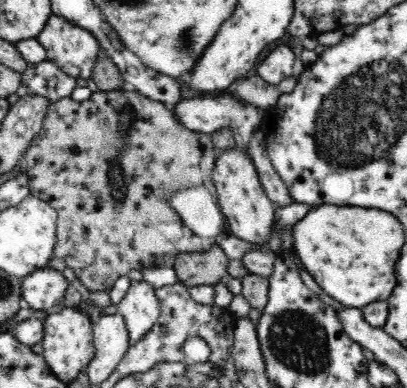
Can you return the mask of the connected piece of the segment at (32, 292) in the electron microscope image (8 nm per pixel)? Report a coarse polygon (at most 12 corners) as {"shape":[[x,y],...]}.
{"shape":[[41,267],[22,279],[22,299],[34,312],[63,305],[70,286]]}

